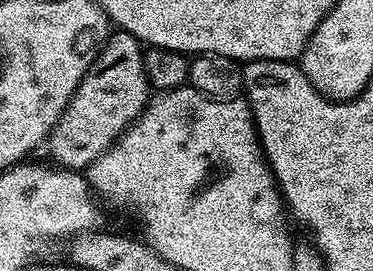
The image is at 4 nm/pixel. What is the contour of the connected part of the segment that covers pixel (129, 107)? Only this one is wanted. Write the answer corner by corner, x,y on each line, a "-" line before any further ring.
114,30
105,40
101,50
97,52
95,61
89,67
89,72
79,81
79,85
73,91
71,101
67,101
67,109
63,109
59,121
51,129
47,140
49,155
53,158
50,160
64,170
84,172
140,117
145,106
149,104
150,98
151,88
149,79
145,76
145,51
141,40
126,31

